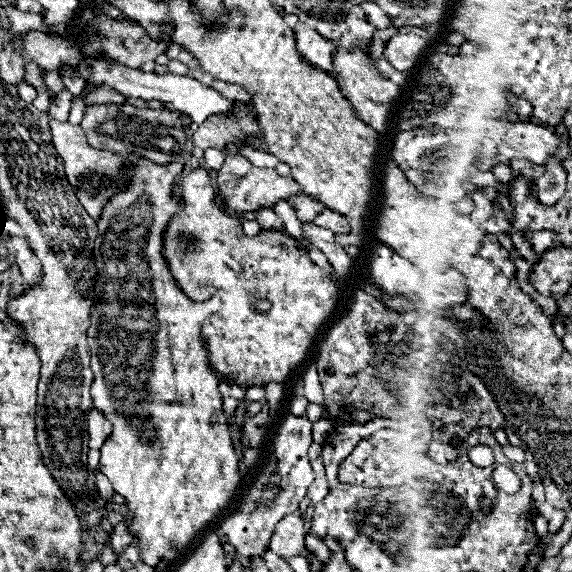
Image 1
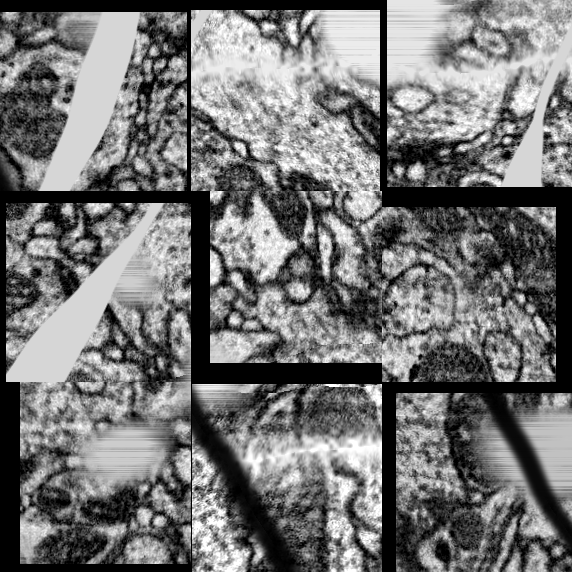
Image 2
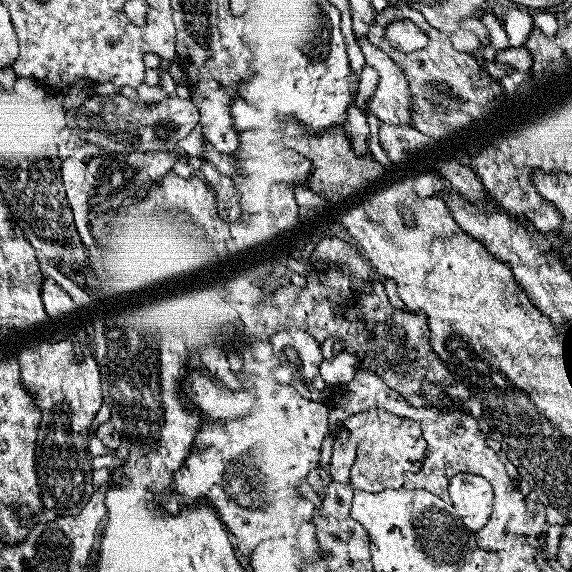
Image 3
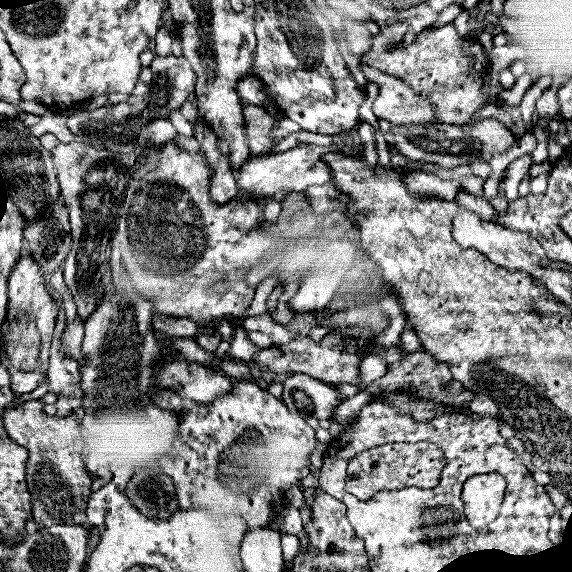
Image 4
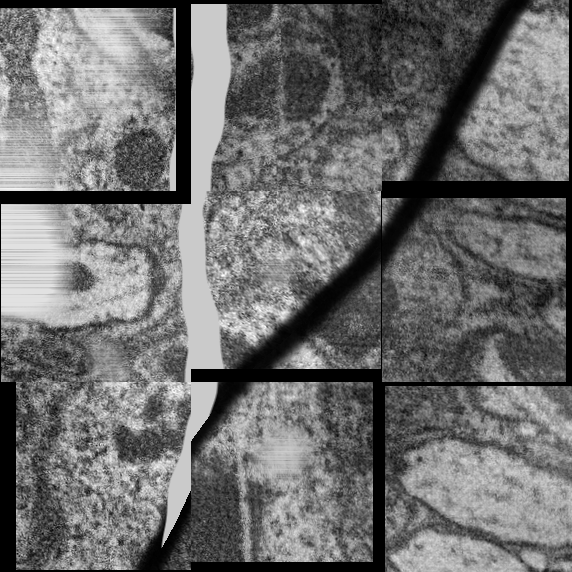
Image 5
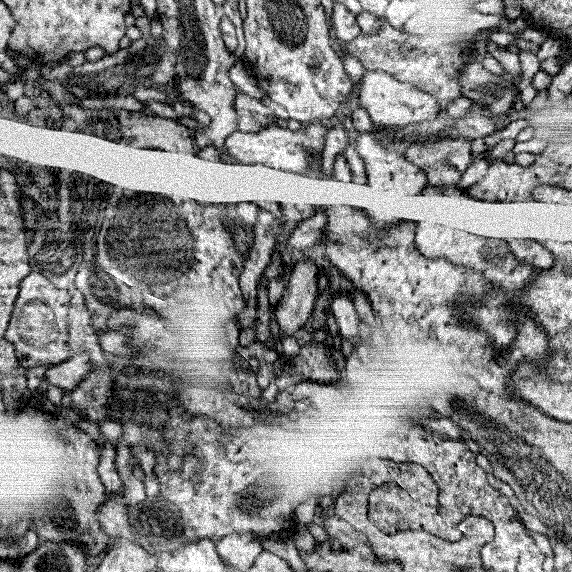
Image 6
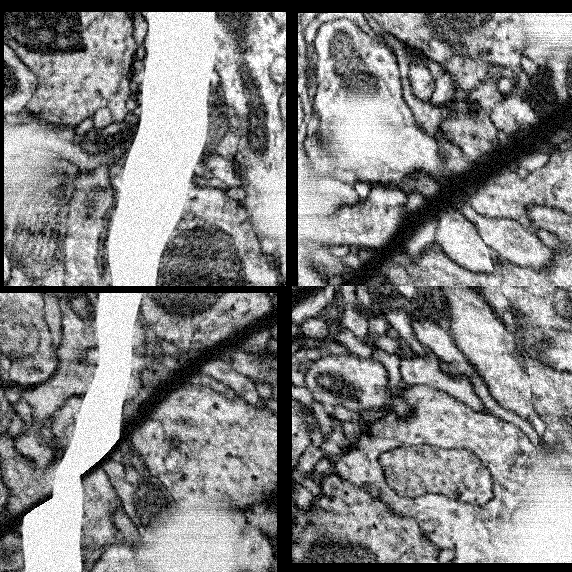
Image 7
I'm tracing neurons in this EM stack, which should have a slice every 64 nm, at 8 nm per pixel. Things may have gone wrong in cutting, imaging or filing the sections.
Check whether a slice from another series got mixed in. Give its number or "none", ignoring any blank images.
5

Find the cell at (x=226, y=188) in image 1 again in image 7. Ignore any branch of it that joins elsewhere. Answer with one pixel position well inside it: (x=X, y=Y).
(x=372, y=226)

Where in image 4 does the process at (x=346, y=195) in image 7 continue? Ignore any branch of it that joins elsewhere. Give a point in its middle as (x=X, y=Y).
(x=258, y=122)

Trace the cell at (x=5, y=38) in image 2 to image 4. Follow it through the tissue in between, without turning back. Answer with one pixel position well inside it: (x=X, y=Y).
(x=202, y=384)

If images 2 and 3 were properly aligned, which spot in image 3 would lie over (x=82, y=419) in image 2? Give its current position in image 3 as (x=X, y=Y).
(x=128, y=48)

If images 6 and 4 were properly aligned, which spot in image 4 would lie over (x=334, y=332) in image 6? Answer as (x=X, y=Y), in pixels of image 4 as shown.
(x=350, y=329)

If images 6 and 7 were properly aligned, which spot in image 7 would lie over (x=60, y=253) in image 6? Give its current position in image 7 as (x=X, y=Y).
(x=38, y=245)

